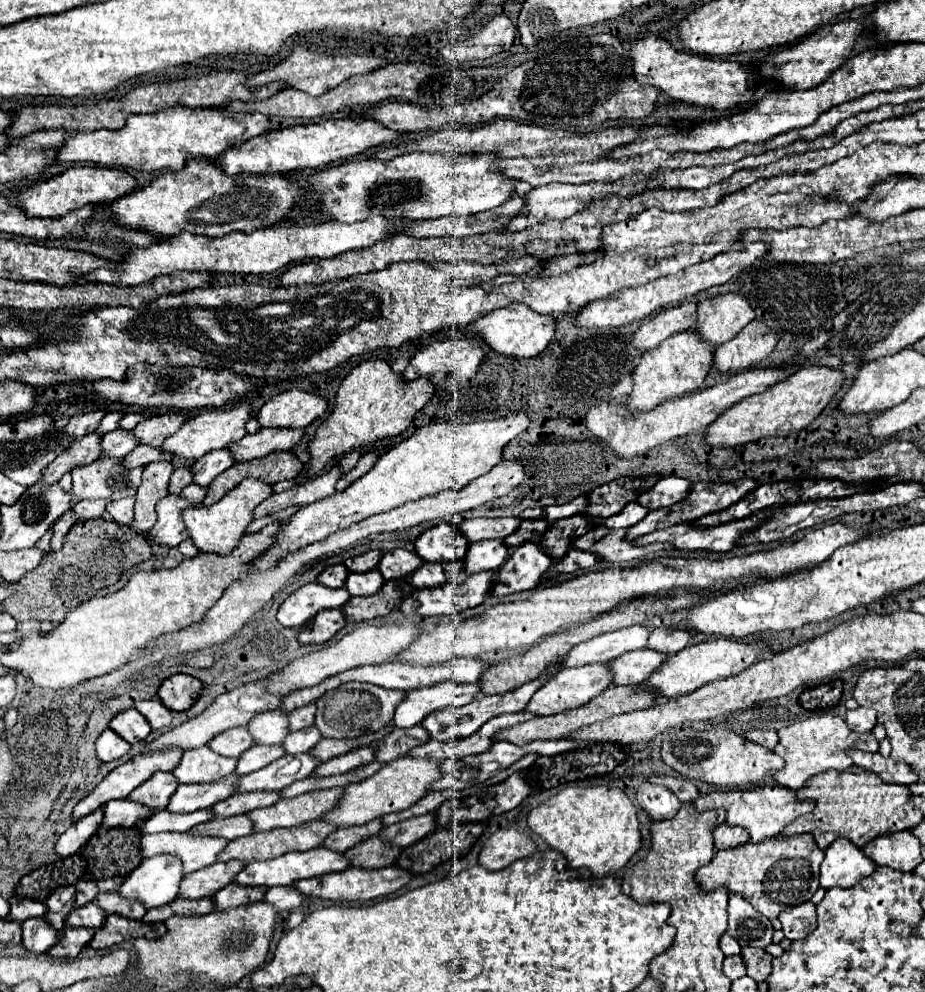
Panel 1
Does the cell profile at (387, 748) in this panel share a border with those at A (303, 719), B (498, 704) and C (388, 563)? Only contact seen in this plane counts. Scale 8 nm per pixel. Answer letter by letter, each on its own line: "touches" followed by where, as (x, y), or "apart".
A: apart
B: touches (425, 731)
C: apart

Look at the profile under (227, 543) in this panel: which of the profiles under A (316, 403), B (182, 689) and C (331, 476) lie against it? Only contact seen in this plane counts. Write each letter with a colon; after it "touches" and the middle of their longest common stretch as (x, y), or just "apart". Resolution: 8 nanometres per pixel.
A: apart
B: apart
C: touches (259, 504)

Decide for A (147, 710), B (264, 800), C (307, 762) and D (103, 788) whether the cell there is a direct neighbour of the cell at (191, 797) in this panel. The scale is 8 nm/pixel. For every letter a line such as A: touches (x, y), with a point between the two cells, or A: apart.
A: apart
B: touches (222, 800)
C: touches (235, 784)
D: apart

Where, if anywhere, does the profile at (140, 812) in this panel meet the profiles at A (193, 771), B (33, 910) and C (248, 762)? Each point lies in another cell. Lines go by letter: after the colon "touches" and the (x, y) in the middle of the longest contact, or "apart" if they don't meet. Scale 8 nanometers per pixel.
A: apart
B: apart
C: apart

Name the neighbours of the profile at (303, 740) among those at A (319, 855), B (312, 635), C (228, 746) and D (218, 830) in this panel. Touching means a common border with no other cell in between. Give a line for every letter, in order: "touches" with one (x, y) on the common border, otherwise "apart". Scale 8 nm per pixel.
A: apart
B: apart
C: apart
D: apart

